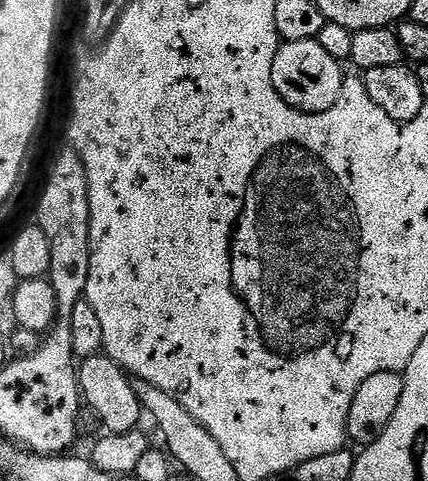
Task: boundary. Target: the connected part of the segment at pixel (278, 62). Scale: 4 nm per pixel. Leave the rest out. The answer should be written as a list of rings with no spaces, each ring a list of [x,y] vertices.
[[[319,39],[311,41],[286,41],[281,44],[274,55],[274,91],[282,95],[282,99],[290,107],[303,113],[321,113],[330,111],[334,103],[338,103],[338,95],[344,90],[345,70],[342,71],[341,62],[334,59],[322,47]]]

